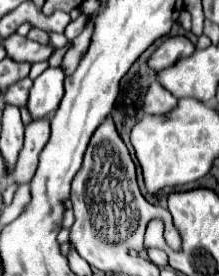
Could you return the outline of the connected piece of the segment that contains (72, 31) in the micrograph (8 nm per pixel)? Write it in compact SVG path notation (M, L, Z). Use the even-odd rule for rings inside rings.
M79 16L77 20L73 20L69 26L67 26L67 30L65 30L65 36L69 38L69 40L73 40L73 38L77 38L81 32L83 32L83 28L87 26L87 22L89 22L89 18L87 16Z

